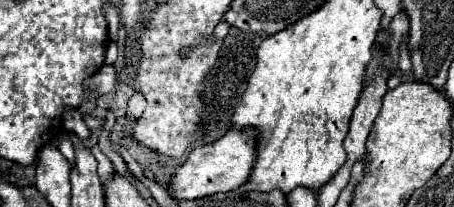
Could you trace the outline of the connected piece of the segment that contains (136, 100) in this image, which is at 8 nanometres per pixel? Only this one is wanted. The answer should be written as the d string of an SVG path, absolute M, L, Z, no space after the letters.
M135 93L128 101L126 115L130 119L138 120L146 107L146 101L141 93Z

